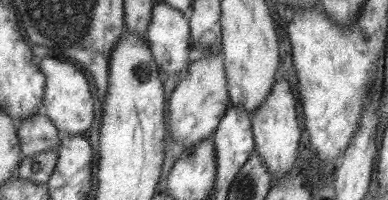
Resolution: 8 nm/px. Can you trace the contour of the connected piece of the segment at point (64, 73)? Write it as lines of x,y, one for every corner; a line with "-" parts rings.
46,56
38,66
46,77
42,110
61,132
81,134
87,131
91,127
91,123
95,121
95,111
93,110
95,101
89,79
77,69
74,63
57,57

